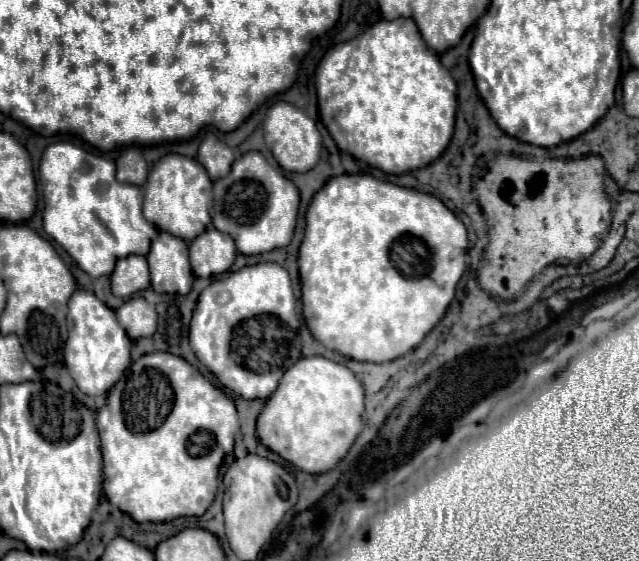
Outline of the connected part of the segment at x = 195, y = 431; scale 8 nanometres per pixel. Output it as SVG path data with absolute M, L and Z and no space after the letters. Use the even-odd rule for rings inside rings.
M169 352L145 354L131 366L125 386L119 388L117 382L109 392L107 408L97 412L101 452L105 454L103 492L135 522L203 516L215 500L219 466L226 452L233 452L234 432L239 429L235 404L197 368ZM165 376L175 392L175 402L173 394L167 394Z

